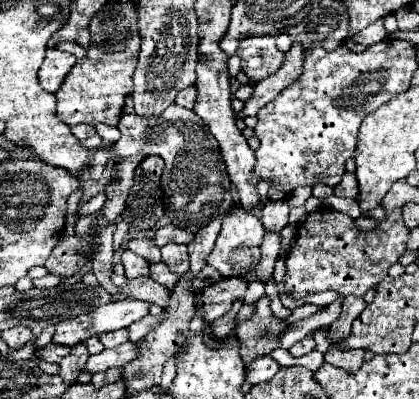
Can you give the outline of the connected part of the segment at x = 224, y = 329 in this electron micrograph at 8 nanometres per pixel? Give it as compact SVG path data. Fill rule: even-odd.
M234 301L232 309L230 309L228 313L224 313L218 321L214 321L214 323L212 323L214 333L216 333L216 337L218 337L218 339L228 337L228 335L232 335L232 333L234 333L234 327L236 327L236 315L238 315L238 311L240 311L240 307L242 307L242 305L244 305L244 301Z

